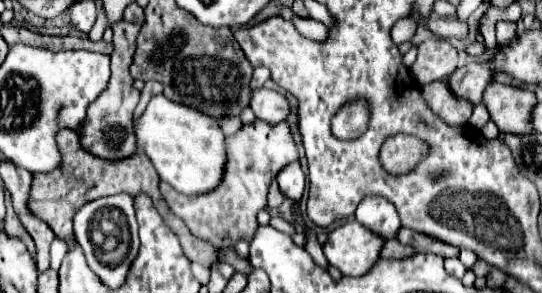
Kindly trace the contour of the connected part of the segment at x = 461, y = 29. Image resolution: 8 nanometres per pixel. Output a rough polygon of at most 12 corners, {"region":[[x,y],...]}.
{"region":[[436,19],[428,25],[440,37],[466,39],[468,23]]}

